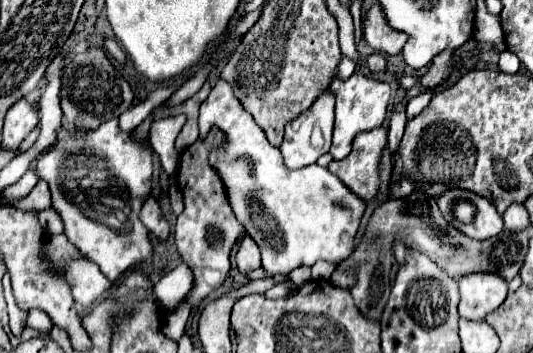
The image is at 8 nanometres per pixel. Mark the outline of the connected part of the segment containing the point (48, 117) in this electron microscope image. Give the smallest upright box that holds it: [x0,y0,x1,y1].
[26,56,64,160]

